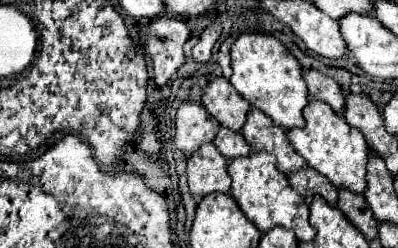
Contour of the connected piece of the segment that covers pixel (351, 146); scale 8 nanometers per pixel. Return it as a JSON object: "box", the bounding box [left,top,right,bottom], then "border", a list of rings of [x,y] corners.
{"box":[287,101,367,193],"border":[[[309,101],[307,107],[303,109],[305,117],[305,127],[301,129],[289,129],[287,139],[295,147],[295,151],[307,161],[309,167],[317,169],[321,175],[325,175],[335,187],[347,187],[355,193],[365,191],[365,165],[367,165],[367,143],[357,127],[351,127],[341,115],[337,115],[327,103]]]}

